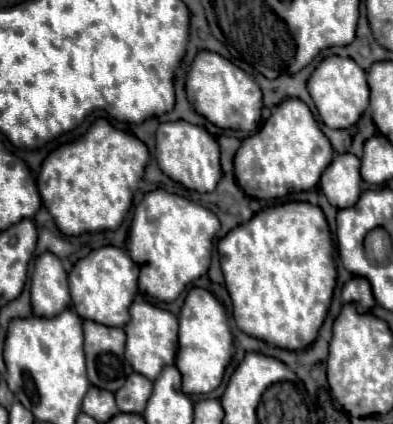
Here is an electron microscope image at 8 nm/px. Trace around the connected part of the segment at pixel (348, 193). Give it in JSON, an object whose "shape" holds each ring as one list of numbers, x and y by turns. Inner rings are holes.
{"shape":[[337,154,333,164,323,172,321,192,327,196,329,204,335,208,351,208,361,194,361,174,359,158,353,154]]}

